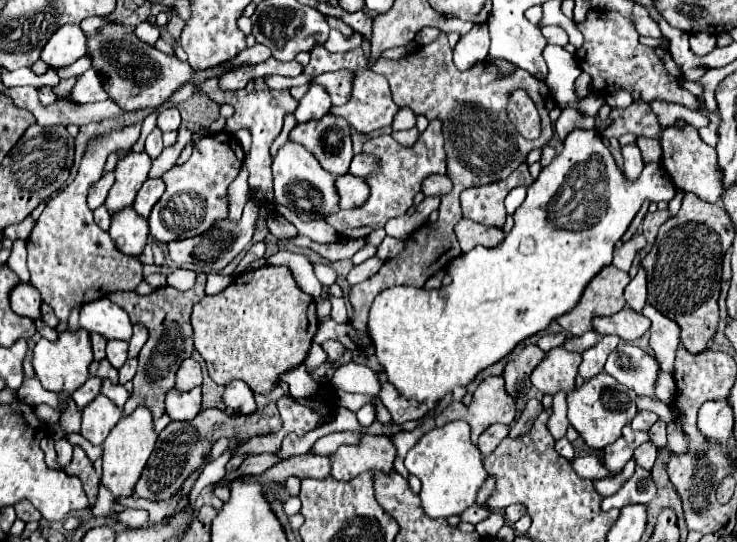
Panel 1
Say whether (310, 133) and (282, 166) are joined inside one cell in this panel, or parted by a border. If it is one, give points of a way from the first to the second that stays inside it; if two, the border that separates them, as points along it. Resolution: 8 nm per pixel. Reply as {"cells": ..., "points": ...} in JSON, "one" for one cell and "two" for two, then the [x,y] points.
{"cells":"two","points":[[289,140],[300,143],[311,151],[319,160],[321,167],[335,178]]}

